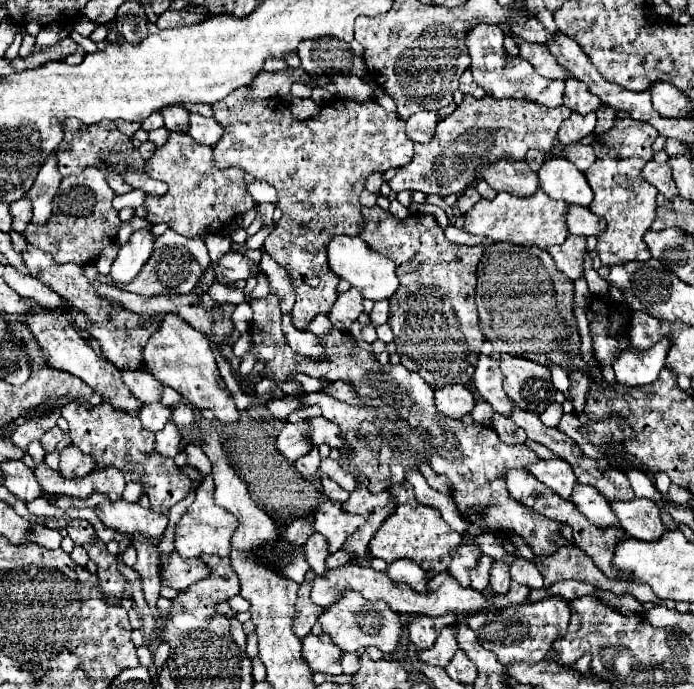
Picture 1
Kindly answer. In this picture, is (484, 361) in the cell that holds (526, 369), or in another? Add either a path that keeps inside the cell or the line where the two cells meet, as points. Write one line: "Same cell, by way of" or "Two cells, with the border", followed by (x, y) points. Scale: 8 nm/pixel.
Two cells, with the border (497, 357), (503, 375), (503, 390), (507, 393), (507, 396), (514, 402), (514, 407)

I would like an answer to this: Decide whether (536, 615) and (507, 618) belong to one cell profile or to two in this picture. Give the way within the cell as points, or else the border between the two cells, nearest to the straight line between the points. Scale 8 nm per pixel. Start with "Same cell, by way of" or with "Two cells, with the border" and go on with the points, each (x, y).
Same cell, by way of (522, 611)

